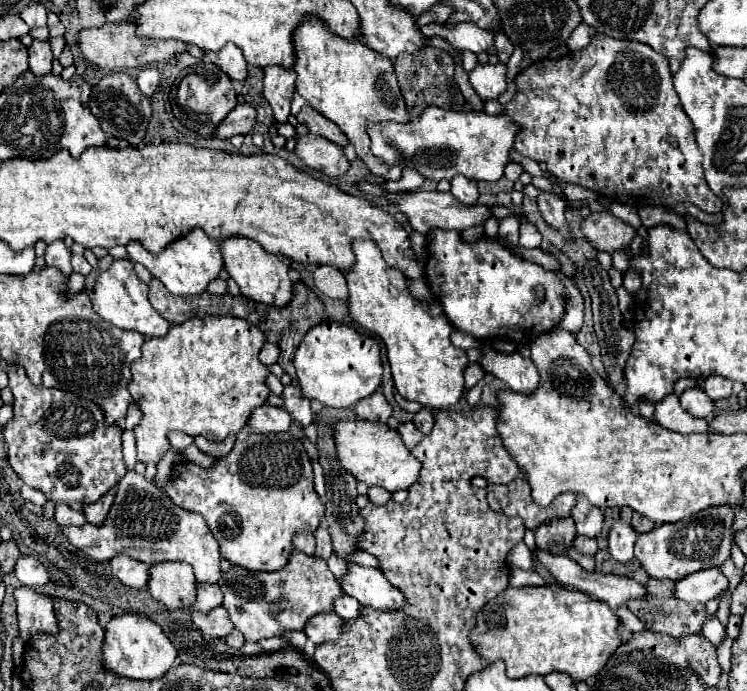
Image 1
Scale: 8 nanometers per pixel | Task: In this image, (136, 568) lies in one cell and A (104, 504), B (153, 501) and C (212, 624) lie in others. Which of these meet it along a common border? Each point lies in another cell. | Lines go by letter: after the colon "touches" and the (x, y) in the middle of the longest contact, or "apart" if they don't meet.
A: apart
B: touches (129, 556)
C: apart

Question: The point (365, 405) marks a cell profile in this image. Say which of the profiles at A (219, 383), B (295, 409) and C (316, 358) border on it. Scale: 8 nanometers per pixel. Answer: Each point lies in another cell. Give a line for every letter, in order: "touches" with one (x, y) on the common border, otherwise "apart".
A: apart
B: apart
C: touches (364, 398)

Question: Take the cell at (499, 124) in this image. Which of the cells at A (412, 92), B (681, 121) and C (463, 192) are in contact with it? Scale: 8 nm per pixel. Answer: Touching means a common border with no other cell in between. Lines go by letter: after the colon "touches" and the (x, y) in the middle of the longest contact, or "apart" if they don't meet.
A: touches (439, 107)
B: touches (514, 124)
C: touches (464, 176)

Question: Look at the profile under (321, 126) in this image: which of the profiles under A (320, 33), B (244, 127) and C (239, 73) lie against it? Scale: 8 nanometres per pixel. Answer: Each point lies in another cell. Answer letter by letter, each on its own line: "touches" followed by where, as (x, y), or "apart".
A: touches (329, 118)
B: apart
C: apart

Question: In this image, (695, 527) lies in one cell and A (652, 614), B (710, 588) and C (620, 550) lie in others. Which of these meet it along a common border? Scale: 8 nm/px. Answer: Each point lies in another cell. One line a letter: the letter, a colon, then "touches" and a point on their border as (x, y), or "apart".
A: touches (662, 578)
B: touches (697, 572)
C: touches (634, 545)

